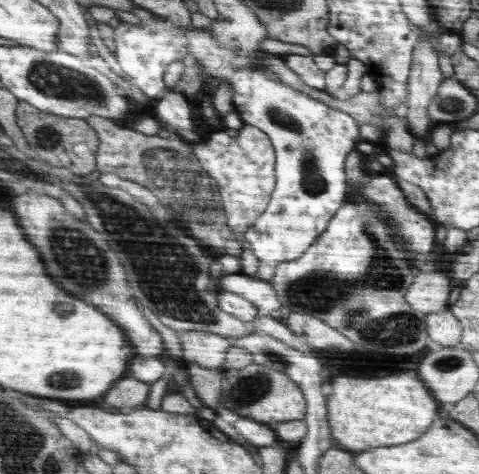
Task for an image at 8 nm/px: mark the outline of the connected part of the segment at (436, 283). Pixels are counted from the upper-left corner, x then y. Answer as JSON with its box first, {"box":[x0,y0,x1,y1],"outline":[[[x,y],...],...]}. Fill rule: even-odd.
{"box":[406,271,452,315],"outline":[[[440,271],[420,273],[409,287],[406,300],[425,315],[438,313],[446,309],[450,289],[452,283],[446,277],[446,273]]]}

